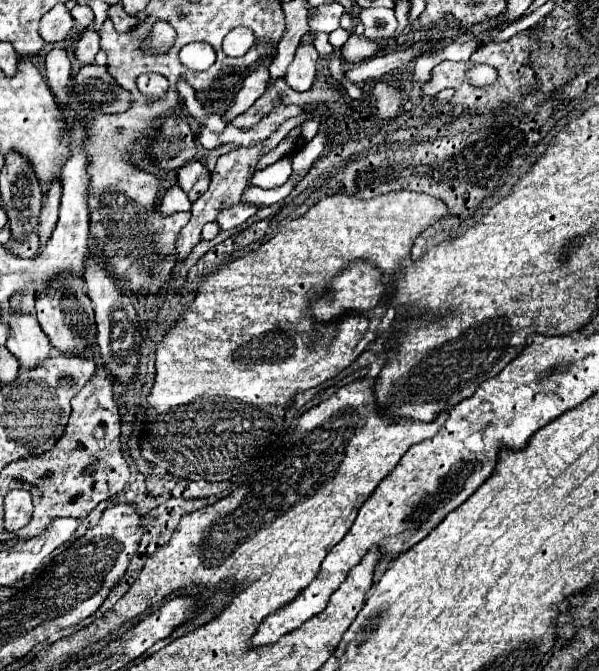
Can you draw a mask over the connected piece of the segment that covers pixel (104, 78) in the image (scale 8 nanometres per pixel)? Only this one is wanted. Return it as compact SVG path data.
M84 65L70 81L70 101L102 113L124 113L132 105L132 95L116 85L106 67Z

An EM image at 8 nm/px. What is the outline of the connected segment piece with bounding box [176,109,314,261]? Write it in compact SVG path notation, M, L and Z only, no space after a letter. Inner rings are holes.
M304 109L302 115L284 121L284 123L278 127L278 131L274 131L266 141L260 141L260 143L254 145L254 147L236 149L236 151L232 151L232 153L228 153L228 155L222 155L222 157L218 159L216 169L212 171L212 183L210 183L210 189L208 189L198 201L192 203L192 219L190 219L188 225L180 231L180 237L178 237L178 241L176 241L176 261L184 261L184 259L190 255L192 247L200 241L200 231L202 231L202 227L204 227L206 223L210 223L210 221L216 219L216 215L220 213L220 207L222 207L222 205L234 205L234 203L240 203L242 193L244 193L244 189L246 189L250 177L252 177L254 171L256 171L254 165L258 163L258 159L260 159L264 153L268 153L270 149L274 149L274 147L276 147L276 145L278 145L278 143L280 143L280 141L282 141L282 139L284 139L294 127L296 127L296 125L308 121L308 119L312 117L312 111L314 111L314 109Z

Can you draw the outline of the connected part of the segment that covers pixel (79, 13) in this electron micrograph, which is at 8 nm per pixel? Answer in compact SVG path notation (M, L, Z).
M76 5L70 15L74 17L76 25L72 27L72 41L76 41L84 31L88 31L94 23L94 11L88 5Z

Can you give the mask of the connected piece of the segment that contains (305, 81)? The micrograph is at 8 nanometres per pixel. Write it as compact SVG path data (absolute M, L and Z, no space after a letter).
M312 43L300 45L296 49L294 61L288 67L288 73L284 81L294 89L294 91L308 91L314 83L316 77L316 61L318 61L318 51Z

